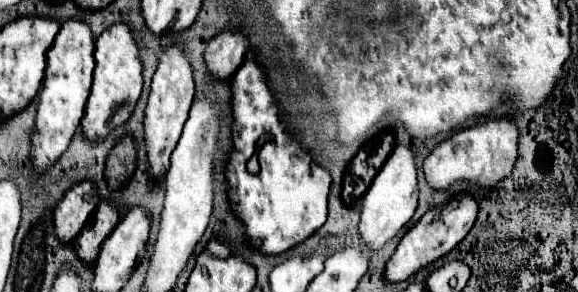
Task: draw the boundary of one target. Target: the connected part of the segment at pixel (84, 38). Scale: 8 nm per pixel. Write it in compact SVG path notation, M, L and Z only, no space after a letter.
M68 20L62 24L52 48L46 54L46 74L42 92L36 104L36 124L30 138L30 160L34 172L40 176L48 164L54 164L58 156L62 156L80 126L84 116L86 100L92 86L92 70L94 70L94 38L90 28L84 22Z

